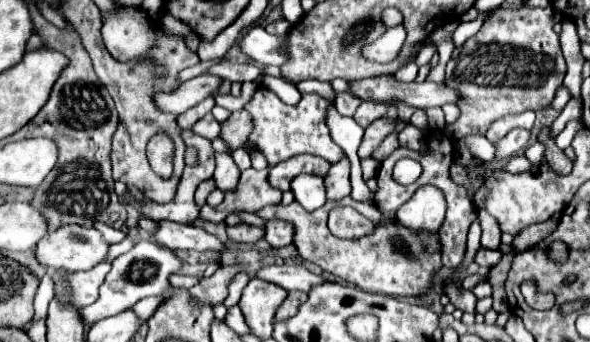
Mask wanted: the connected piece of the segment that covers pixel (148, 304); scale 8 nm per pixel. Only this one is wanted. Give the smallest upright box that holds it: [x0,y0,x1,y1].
[134,296,166,320]

